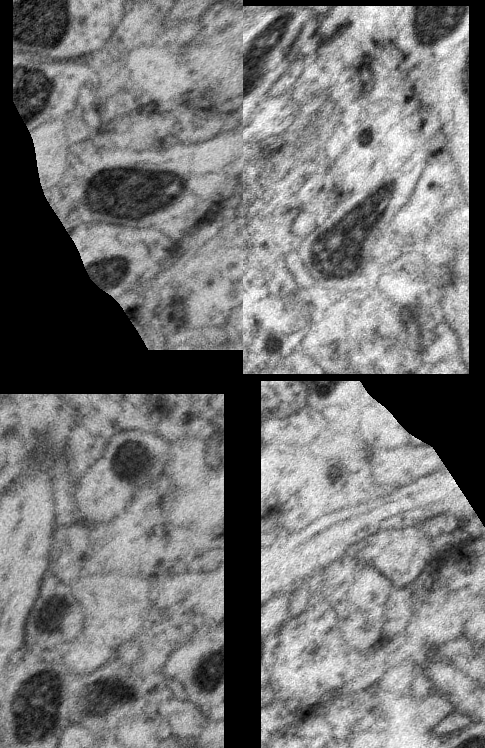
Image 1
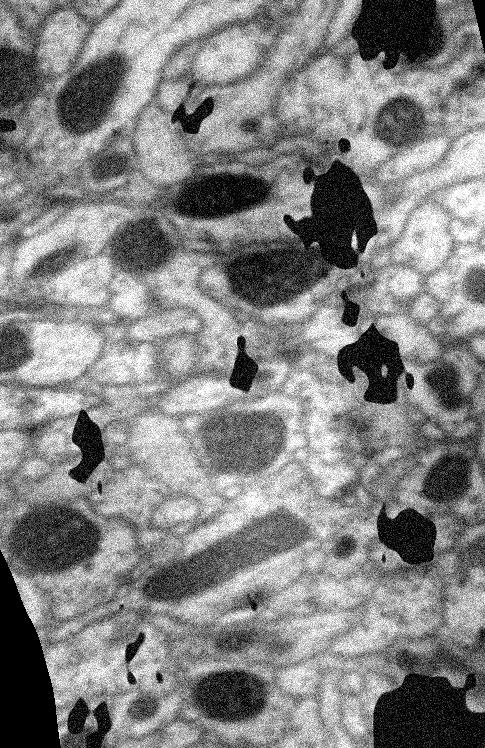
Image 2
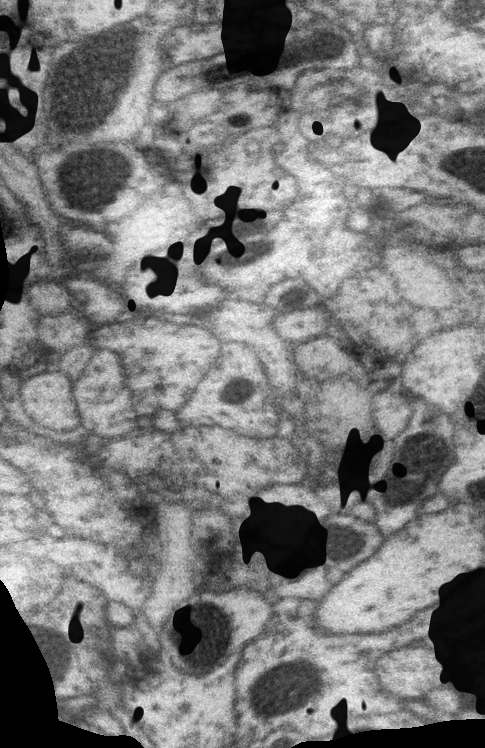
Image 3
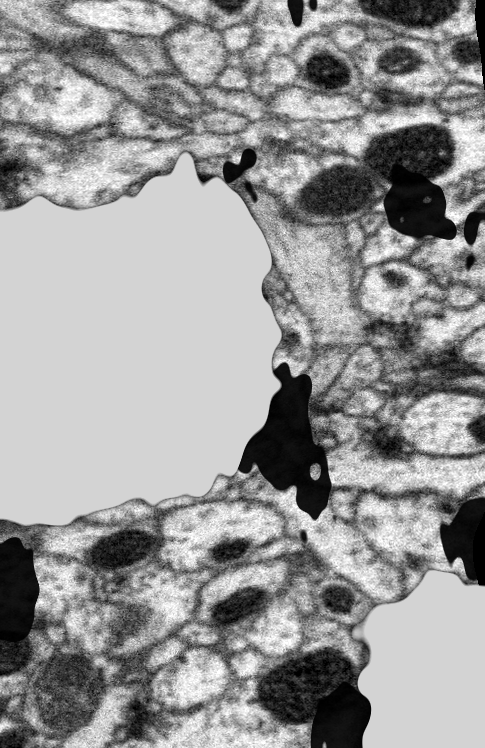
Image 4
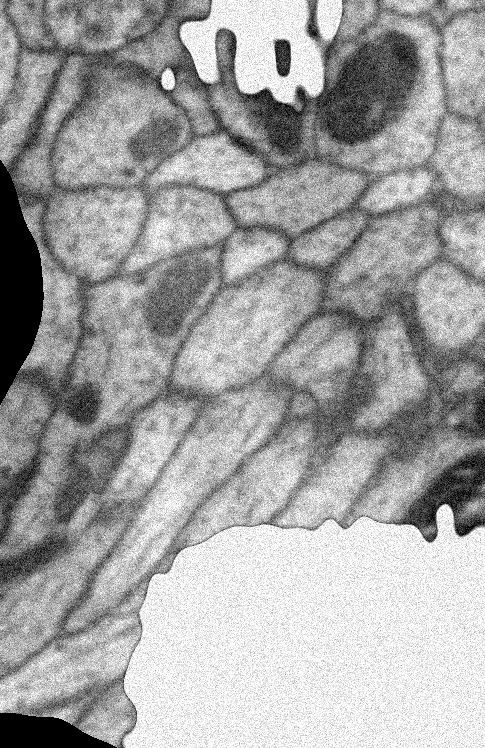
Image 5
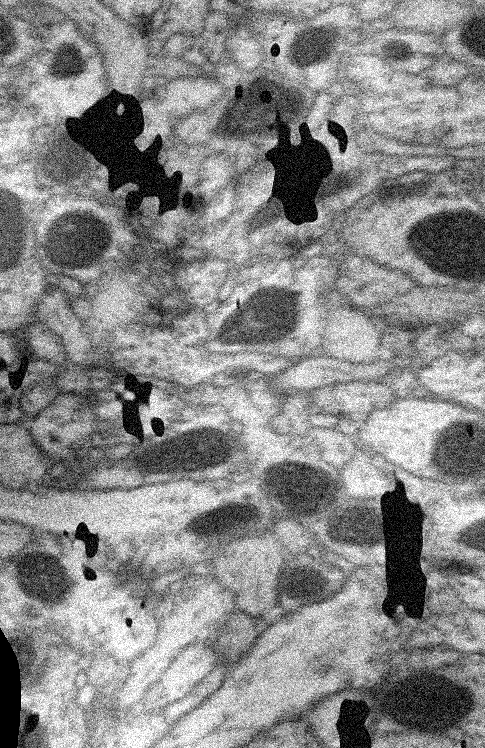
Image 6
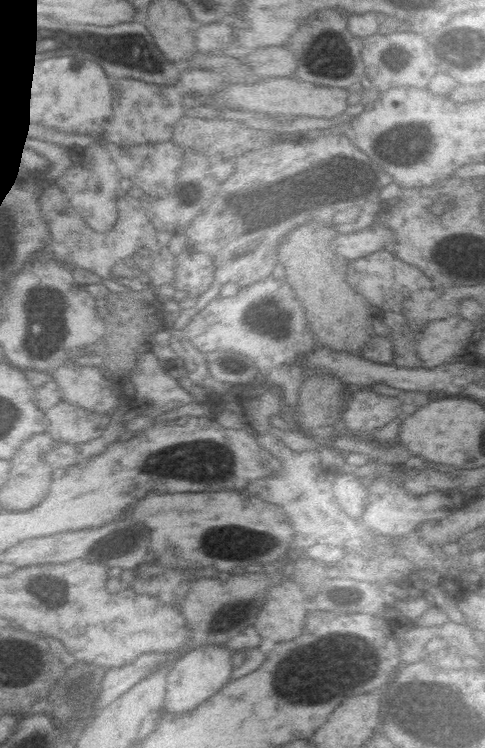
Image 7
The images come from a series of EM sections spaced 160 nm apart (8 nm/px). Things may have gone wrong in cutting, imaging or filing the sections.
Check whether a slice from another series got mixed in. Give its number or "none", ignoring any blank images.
5

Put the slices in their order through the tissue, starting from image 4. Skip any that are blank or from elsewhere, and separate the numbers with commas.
4, 7, 2, 6, 1, 3

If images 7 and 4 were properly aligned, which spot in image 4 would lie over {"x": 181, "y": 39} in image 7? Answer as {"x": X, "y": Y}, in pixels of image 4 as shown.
{"x": 205, "y": 44}

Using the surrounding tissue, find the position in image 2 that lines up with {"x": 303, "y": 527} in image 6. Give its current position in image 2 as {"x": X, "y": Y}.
{"x": 141, "y": 209}

